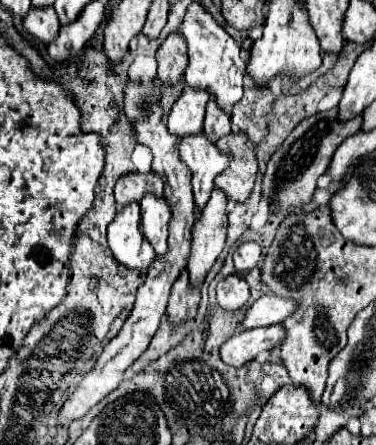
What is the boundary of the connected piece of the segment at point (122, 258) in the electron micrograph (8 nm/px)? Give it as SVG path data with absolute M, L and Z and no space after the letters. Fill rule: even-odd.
M137 202L121 208L113 218L113 222L107 226L107 240L117 262L125 264L127 268L147 272L155 254L149 242L141 238L139 220L141 220L141 208Z

